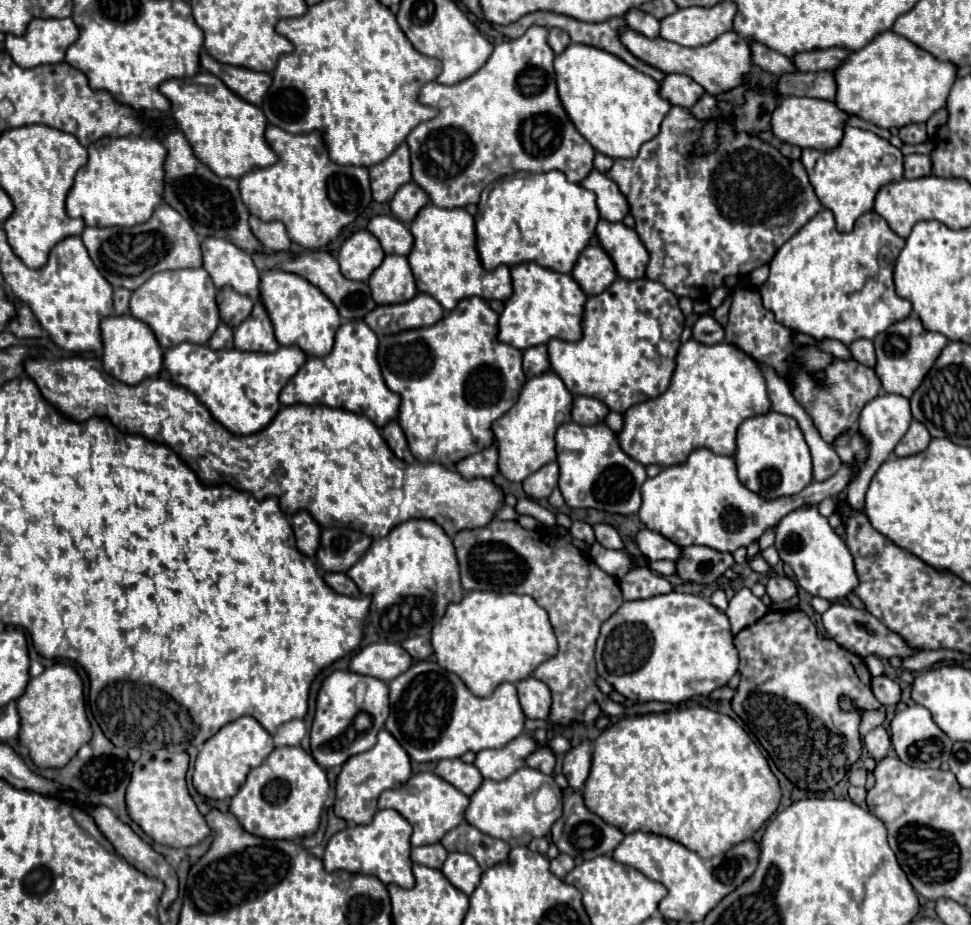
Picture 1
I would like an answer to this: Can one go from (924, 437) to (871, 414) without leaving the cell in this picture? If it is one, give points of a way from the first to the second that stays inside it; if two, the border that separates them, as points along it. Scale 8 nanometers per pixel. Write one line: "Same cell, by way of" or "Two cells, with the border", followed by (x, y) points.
Two cells, with the border (893, 456), (896, 445), (908, 432), (913, 420)

